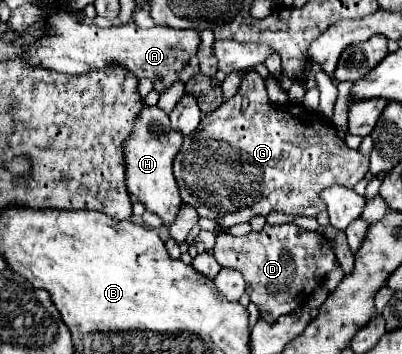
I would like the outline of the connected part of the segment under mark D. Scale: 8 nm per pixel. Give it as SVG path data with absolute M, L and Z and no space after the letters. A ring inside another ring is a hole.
M265 224L261 232L249 232L245 236L223 232L217 236L213 256L223 268L235 268L243 274L251 302L259 306L261 316L267 322L275 322L279 316L301 308L311 292L323 282L325 274L341 266L325 236L303 230L297 224Z

